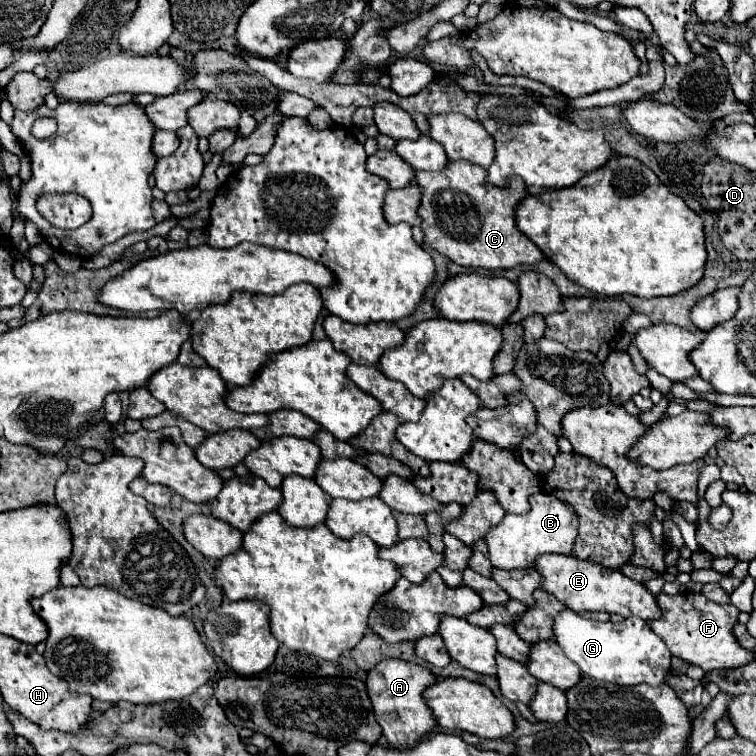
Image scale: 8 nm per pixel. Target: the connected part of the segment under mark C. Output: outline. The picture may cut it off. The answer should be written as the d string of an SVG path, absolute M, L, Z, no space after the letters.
M449 161L443 171L415 171L415 185L421 187L421 205L417 209L423 219L421 231L425 233L423 243L439 251L457 265L483 267L483 269L513 269L517 265L535 265L543 259L541 249L533 245L517 227L515 227L515 207L521 197L527 195L521 177L509 177L507 187L495 187L485 181L485 169L469 161Z

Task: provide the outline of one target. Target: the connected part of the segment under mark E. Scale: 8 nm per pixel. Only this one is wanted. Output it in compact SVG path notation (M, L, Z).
M539 555L535 561L535 569L541 575L541 589L555 595L567 609L575 613L583 611L605 611L617 613L623 617L641 617L645 621L661 617L661 609L657 609L655 595L651 595L641 583L625 577L617 569L605 569L597 563L577 559L573 555Z

